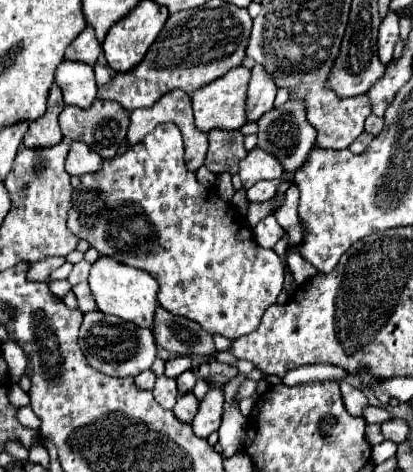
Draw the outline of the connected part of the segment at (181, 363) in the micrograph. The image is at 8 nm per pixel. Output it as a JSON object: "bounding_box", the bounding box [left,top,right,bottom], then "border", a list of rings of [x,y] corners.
{"bounding_box":[166,356,192,378],"border":[[[176,356],[176,358],[172,358],[172,360],[166,362],[166,376],[178,378],[188,368],[192,368],[192,360],[186,358],[186,356]]]}

